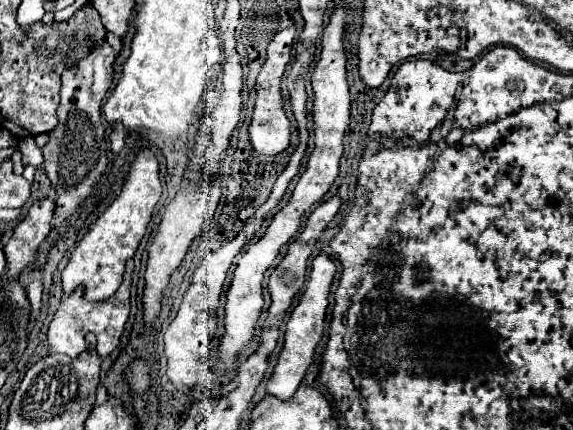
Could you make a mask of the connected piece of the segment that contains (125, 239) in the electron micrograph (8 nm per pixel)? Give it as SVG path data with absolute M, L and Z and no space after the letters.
M143 149L131 167L131 173L127 175L123 191L91 225L89 233L81 239L79 247L73 251L67 267L63 269L61 277L65 295L71 295L75 293L75 289L81 287L85 301L103 301L113 297L113 293L121 285L125 263L135 255L143 235L147 233L147 225L153 217L159 199L161 199L159 165L155 155L149 149Z

